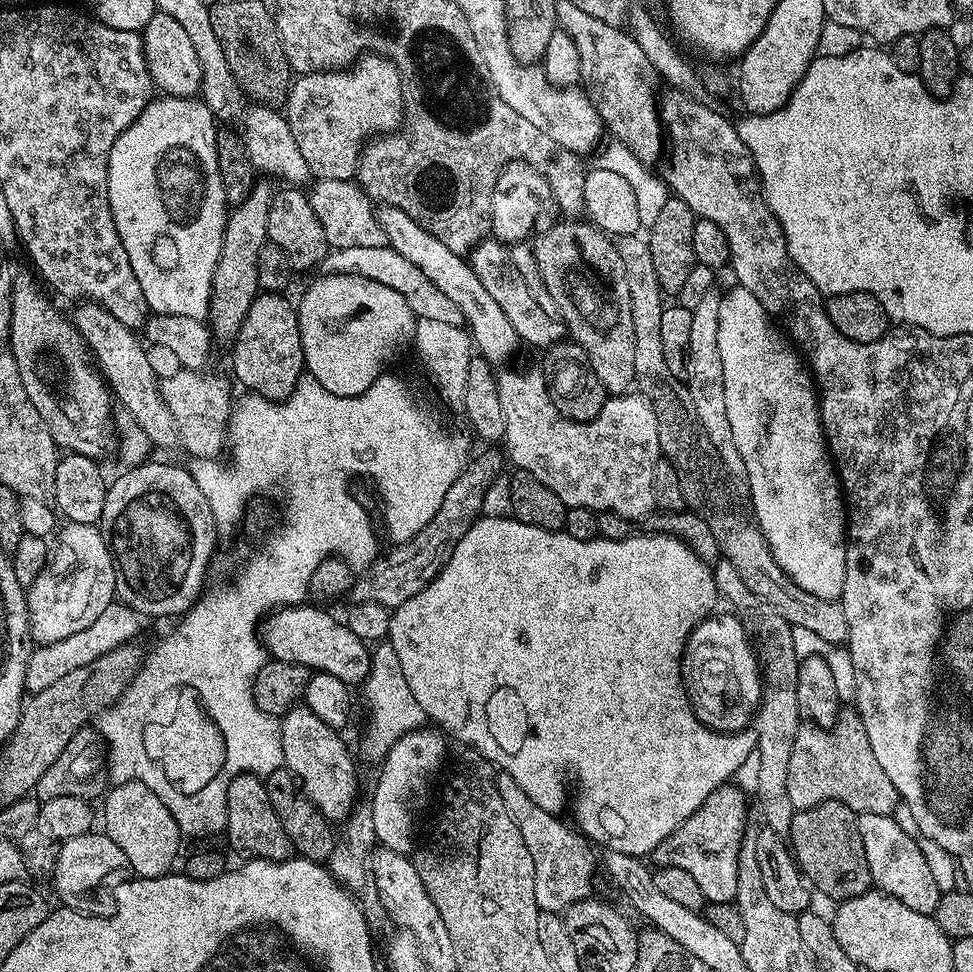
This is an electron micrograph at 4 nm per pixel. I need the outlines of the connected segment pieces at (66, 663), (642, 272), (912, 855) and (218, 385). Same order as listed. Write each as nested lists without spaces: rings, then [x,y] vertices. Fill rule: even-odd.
[[[113,602],[106,606],[106,610],[102,610],[102,614],[98,614],[96,621],[86,626],[86,630],[78,630],[78,634],[70,634],[70,638],[62,638],[62,642],[33,647],[26,662],[25,689],[29,693],[46,690],[46,686],[58,682],[58,678],[71,674],[81,666],[90,666],[94,658],[102,658],[102,654],[110,654],[115,648],[133,643],[137,639],[136,620],[138,621],[138,613],[133,608],[123,602]]]
[[[640,234],[622,236],[619,237],[618,247],[630,282],[630,310],[634,318],[634,388],[654,410],[660,454],[671,462],[678,474],[678,486],[685,505],[699,514],[706,526],[710,526],[721,557],[728,560],[734,570],[738,570],[738,578],[742,578],[742,582],[746,582],[758,598],[770,602],[770,606],[785,616],[789,624],[797,629],[825,628],[840,638],[847,637],[846,618],[841,605],[802,590],[802,586],[798,586],[780,569],[759,527],[750,519],[746,508],[744,513],[743,506],[732,497],[732,488],[728,485],[730,473],[724,469],[715,448],[704,438],[698,414],[694,414],[694,402],[687,383],[681,377],[670,374],[670,366],[666,366],[666,358],[662,355],[662,310],[666,300],[660,291],[658,274],[654,274],[654,258],[650,258],[647,239]]]
[[[862,812],[856,821],[858,834],[862,834],[862,846],[866,846],[866,862],[870,866],[873,885],[887,896],[898,898],[902,906],[932,916],[940,901],[942,887],[936,881],[937,873],[926,866],[917,837],[911,831],[908,833],[892,816]]]
[[[190,368],[175,370],[168,377],[159,381],[159,390],[162,402],[166,404],[176,427],[176,439],[179,447],[184,447],[192,458],[214,458],[217,457],[225,447],[226,435],[228,433],[228,418],[232,413],[234,396],[228,393],[228,384],[219,380],[216,376],[203,376],[205,373]]]

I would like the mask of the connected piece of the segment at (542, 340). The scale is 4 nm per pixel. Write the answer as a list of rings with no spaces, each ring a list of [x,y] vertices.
[[[495,238],[481,240],[470,254],[470,263],[474,274],[478,274],[478,282],[482,282],[482,286],[486,286],[494,302],[502,306],[502,314],[510,318],[510,326],[514,326],[514,330],[525,345],[547,350],[565,339],[566,329],[563,323],[554,318],[553,313],[542,310],[542,306],[538,306],[538,301],[530,294],[526,282],[522,282],[522,274],[518,274],[516,267],[510,263],[509,249],[499,240]]]

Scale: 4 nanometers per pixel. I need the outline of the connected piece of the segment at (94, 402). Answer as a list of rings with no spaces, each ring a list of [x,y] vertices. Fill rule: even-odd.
[[[20,273],[12,277],[12,321],[8,344],[14,362],[18,362],[18,374],[22,374],[26,394],[30,402],[34,402],[38,414],[42,414],[56,445],[68,452],[100,458],[108,448],[108,414],[113,404],[110,390],[90,361],[88,347],[78,334],[76,325],[65,313],[63,316],[58,309],[51,308],[40,297],[40,292],[32,285],[31,278]]]

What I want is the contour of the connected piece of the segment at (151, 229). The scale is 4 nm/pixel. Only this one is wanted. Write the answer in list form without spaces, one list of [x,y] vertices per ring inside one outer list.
[[[166,96],[153,98],[138,114],[138,118],[122,135],[116,139],[110,150],[108,159],[108,201],[114,218],[114,226],[118,230],[118,238],[122,238],[122,246],[126,250],[126,258],[130,258],[130,266],[134,266],[134,278],[138,278],[138,286],[142,286],[142,294],[146,298],[149,309],[161,316],[189,316],[195,320],[207,317],[208,299],[212,289],[214,270],[218,266],[218,258],[224,241],[224,227],[228,221],[230,205],[226,198],[226,190],[222,186],[222,174],[218,170],[218,154],[216,153],[217,117],[203,99],[186,96]]]

